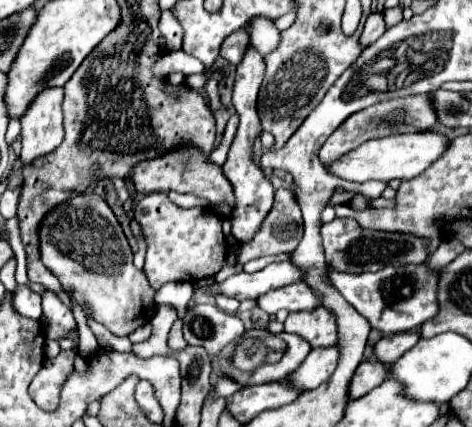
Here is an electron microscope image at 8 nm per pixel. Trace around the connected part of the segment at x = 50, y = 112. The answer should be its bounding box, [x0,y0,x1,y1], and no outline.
[21,89,64,165]

